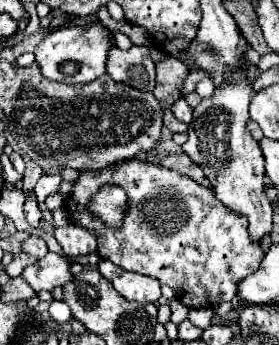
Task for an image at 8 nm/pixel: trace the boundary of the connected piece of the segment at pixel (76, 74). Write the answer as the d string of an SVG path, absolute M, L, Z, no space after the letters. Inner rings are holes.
M74 25L74 27L62 27L44 37L44 41L36 47L36 63L42 67L42 75L50 81L60 81L66 85L78 85L78 83L92 83L102 73L106 73L106 59L108 49L116 45L114 33L108 31L104 25Z

